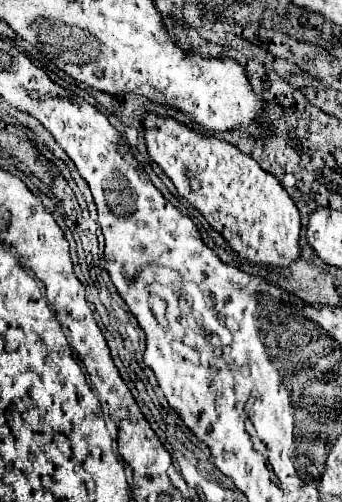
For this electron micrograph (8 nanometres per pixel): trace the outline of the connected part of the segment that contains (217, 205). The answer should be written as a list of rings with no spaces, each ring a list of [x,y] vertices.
[[[154,114],[146,116],[146,146],[150,158],[168,174],[178,194],[188,200],[206,218],[210,228],[220,232],[228,246],[242,258],[256,264],[270,264],[276,268],[288,268],[300,258],[300,212],[290,200],[288,192],[280,186],[276,176],[264,172],[250,156],[242,154],[236,146],[222,142],[214,136],[202,136],[172,118],[160,118]]]

